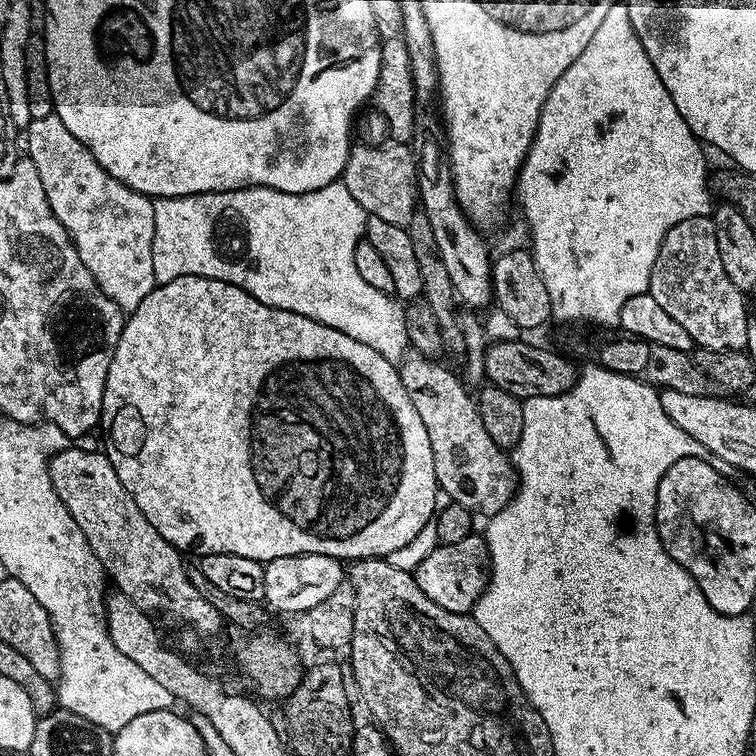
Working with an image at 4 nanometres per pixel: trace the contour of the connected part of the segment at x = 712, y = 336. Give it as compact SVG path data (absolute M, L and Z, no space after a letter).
M695 216L694 218L686 218L682 222L678 222L666 234L666 238L662 242L662 246L658 250L658 258L652 267L650 274L650 282L648 283L647 295L654 298L654 302L658 302L658 306L662 306L662 310L666 310L666 314L670 314L670 318L674 318L674 322L678 322L678 326L682 326L682 330L686 330L686 334L690 334L693 345L699 346L701 349L709 352L743 352L748 346L748 326L750 317L748 317L748 308L744 305L746 300L745 293L740 292L730 282L730 278L726 278L726 270L722 270L722 258L718 258L718 242L716 241L716 227L714 222L708 216Z

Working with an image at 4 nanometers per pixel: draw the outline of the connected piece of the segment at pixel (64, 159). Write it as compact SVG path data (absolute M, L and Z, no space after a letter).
M53 112L45 118L32 119L24 130L26 135L26 156L38 166L38 178L42 178L42 190L50 202L50 210L62 222L68 235L76 244L78 254L98 282L100 289L125 312L131 314L156 287L154 278L154 203L140 192L130 190L118 178L106 174L102 166L90 154L90 150L78 138L70 134L62 120Z

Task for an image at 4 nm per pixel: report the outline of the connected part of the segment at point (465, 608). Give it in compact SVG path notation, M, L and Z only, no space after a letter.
M473 534L457 544L440 544L430 554L422 557L418 569L418 583L426 598L430 598L444 610L471 613L478 598L488 586L490 557L488 542L483 535Z

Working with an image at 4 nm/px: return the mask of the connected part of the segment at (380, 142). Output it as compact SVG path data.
M375 110L369 112L369 116L358 124L359 131L361 128L368 132L368 137L361 144L353 143L349 147L342 183L369 216L407 228L418 210L418 161L408 144L399 144L385 135L386 117Z

